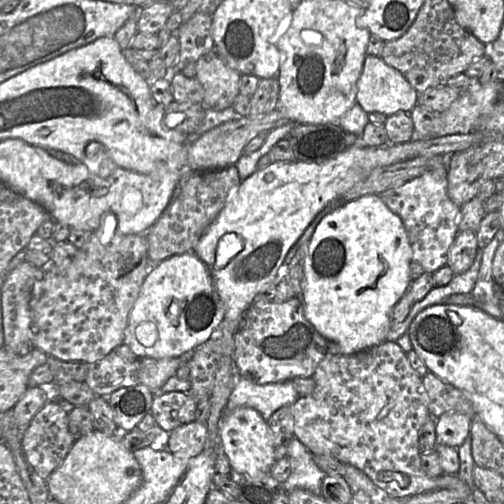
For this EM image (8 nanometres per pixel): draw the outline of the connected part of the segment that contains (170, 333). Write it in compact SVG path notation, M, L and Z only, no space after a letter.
M193 251L152 265L129 314L124 343L140 359L179 357L205 342L220 326L224 305L206 264Z

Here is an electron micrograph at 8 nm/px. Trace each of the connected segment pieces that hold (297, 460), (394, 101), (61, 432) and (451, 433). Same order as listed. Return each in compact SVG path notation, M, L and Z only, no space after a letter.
M293 438L286 455L291 463L291 474L283 488L287 493L295 489L304 489L315 495L321 495L322 480L327 475L314 462L313 454L297 438Z
M366 55L363 69L357 81L356 103L367 113L380 112L387 116L398 111L410 112L418 104L417 91L397 69L375 55Z
M58 398L50 399L33 417L21 435L21 447L27 461L44 480L47 480L59 467L74 441L68 426L68 413L58 404Z
M458 412L436 418L437 443L458 448L471 432L471 419Z

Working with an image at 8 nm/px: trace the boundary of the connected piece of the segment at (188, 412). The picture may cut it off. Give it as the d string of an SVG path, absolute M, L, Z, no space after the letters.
M159 392L154 395L151 413L156 425L170 433L174 429L196 421L196 402L187 392Z

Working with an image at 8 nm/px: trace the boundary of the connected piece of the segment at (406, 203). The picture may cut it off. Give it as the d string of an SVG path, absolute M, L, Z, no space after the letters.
M436 166L400 186L385 190L380 196L390 210L401 218L406 228L412 247L411 261L420 263L429 273L447 265L450 248L459 231L461 208L448 196L446 166Z

